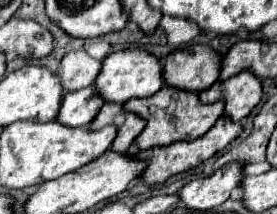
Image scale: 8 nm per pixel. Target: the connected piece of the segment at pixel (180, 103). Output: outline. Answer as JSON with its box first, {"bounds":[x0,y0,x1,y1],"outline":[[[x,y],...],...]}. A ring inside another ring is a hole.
{"bounds":[124,86,224,150],"outline":[[[162,86],[162,90],[158,90],[158,94],[150,96],[150,98],[134,98],[134,100],[126,102],[124,110],[134,112],[146,120],[146,128],[142,130],[142,134],[138,134],[138,138],[134,140],[132,146],[136,146],[138,150],[150,150],[154,146],[168,146],[168,144],[174,144],[180,140],[200,138],[214,126],[216,118],[222,116],[224,102],[202,104],[198,100],[198,94],[194,94],[194,92],[184,92],[184,90]]]}

